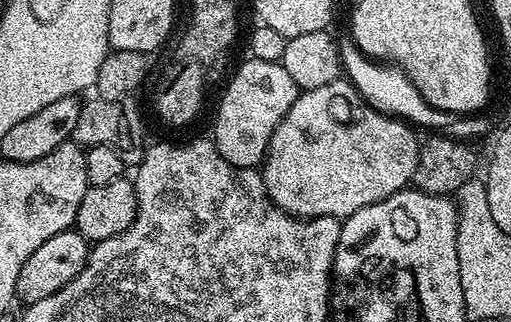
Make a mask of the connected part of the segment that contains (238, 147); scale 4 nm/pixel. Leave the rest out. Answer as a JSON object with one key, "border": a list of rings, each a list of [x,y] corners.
{"border":[[[246,59],[234,71],[213,121],[211,140],[219,155],[237,169],[257,169],[264,162],[275,127],[287,111],[291,111],[291,103],[295,103],[298,92],[295,79],[291,79],[278,62]]]}

